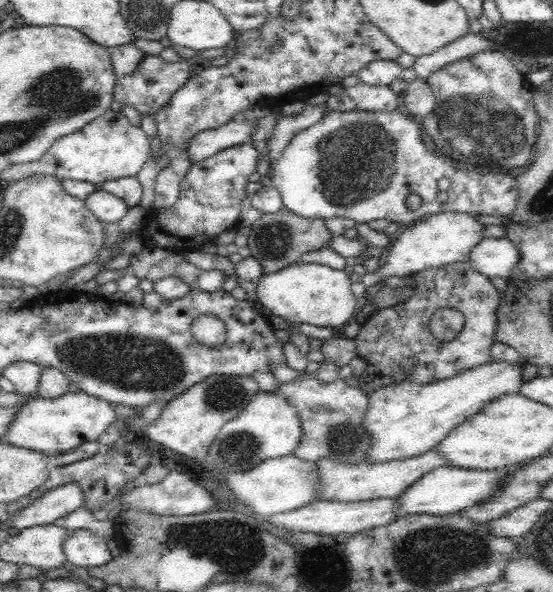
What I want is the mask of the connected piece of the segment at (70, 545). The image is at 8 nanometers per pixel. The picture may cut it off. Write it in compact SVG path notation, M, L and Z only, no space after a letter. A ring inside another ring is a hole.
M77 528L64 540L63 552L72 565L95 568L113 559L105 540L92 530Z

